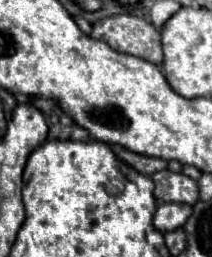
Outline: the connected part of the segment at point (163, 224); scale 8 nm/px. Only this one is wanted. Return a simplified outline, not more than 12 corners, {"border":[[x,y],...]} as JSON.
{"border":[[162,203],[154,227],[174,231],[186,223],[192,207]]}

